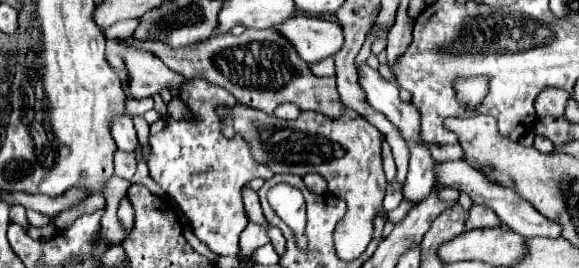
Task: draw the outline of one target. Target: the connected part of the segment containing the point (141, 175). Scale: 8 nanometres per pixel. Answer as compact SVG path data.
M141 145L138 146L136 152L137 158L137 170L133 177L130 179L131 184L139 184L147 187L153 194L164 197L165 194L159 185L150 177L149 169L147 163L144 162L142 156L142 147Z

